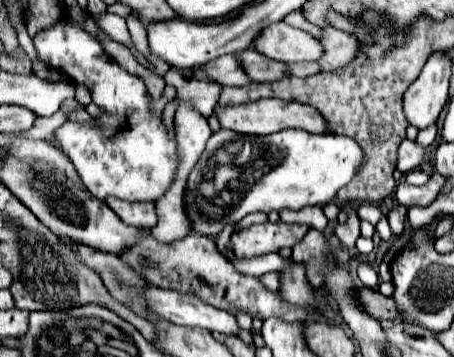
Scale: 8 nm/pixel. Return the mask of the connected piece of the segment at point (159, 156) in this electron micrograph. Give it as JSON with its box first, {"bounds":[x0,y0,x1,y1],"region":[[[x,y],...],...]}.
{"bounds":[34,16,180,202],"region":[[[66,16],[62,24],[38,32],[38,36],[34,36],[34,46],[40,62],[48,68],[62,70],[74,82],[84,84],[92,92],[92,102],[102,108],[102,116],[94,118],[90,124],[68,120],[54,132],[56,142],[74,164],[90,194],[100,200],[106,200],[108,196],[128,202],[160,200],[176,178],[180,156],[176,136],[164,124],[162,112],[150,108],[146,84],[138,76],[118,68],[118,64],[102,52],[98,40],[82,32],[70,16]]]}

